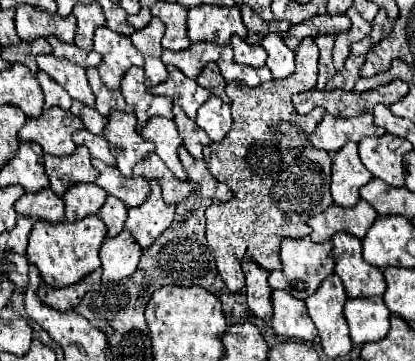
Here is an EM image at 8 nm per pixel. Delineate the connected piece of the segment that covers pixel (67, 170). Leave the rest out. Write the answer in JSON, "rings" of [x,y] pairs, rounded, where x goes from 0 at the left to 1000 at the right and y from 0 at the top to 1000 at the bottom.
{"rings":[[[188,407],[178,429],[130,435],[106,429],[111,479],[120,490],[120,524],[149,546],[183,507],[222,507],[236,490],[236,474],[217,452],[217,424],[207,407]]]}

